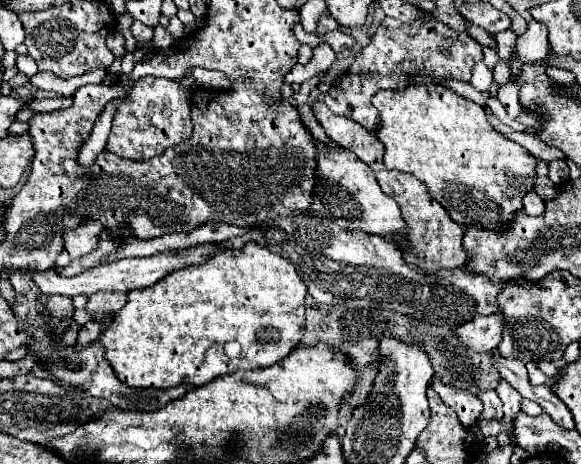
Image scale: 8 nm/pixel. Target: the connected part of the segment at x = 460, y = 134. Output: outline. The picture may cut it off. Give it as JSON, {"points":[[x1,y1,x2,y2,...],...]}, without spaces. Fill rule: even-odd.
{"points":[[437,84,407,86,403,90,379,90,373,96,373,106,379,110,383,120,381,130,377,130,377,138,381,138,385,144,385,166,389,170,415,174,421,182,425,182,433,198,437,198,447,214,463,226,477,226,493,232,503,232,509,228,515,214,521,210,513,208,513,198,535,188,537,158,523,146,497,134,489,126,481,106],[517,176,524,177,525,181,513,180]]}

